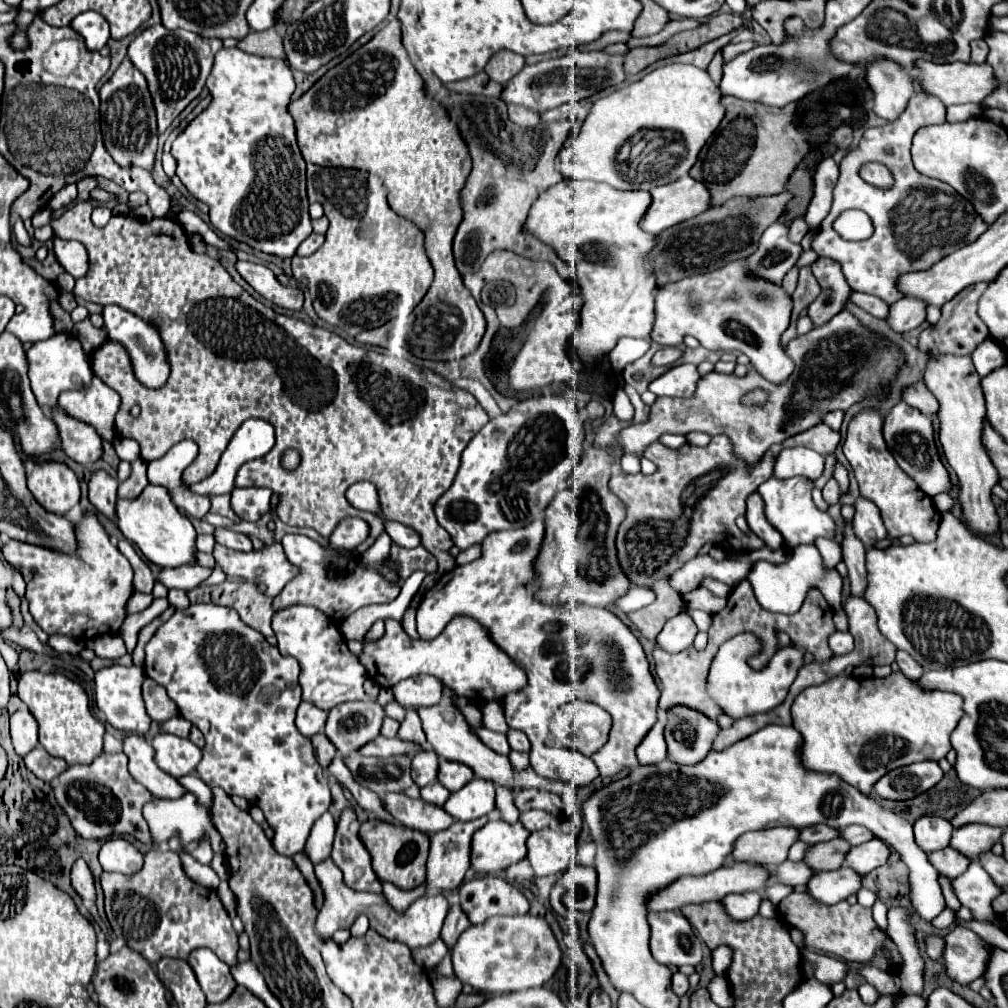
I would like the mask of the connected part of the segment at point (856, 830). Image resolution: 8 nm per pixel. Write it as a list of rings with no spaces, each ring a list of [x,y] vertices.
[[[850,825],[842,831],[842,837],[850,843],[850,845],[862,845],[870,839],[874,839],[874,833],[870,833],[870,829],[862,827],[862,825]]]

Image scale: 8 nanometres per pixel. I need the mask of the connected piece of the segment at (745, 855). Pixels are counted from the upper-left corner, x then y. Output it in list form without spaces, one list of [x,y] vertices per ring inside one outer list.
[[[772,827],[764,831],[752,831],[736,841],[732,859],[762,863],[776,869],[788,857],[788,849],[798,841],[800,829],[796,827]]]

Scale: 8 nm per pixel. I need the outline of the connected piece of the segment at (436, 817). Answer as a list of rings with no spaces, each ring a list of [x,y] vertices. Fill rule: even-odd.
[[[386,793],[382,803],[386,813],[390,813],[396,823],[422,833],[438,833],[454,823],[442,807],[430,805],[422,799],[410,799],[402,793]]]

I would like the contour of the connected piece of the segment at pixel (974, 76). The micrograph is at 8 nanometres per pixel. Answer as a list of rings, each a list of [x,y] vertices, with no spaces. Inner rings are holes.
[[[918,61],[918,83],[924,91],[936,95],[942,99],[944,105],[956,105],[956,103],[982,103],[1000,83],[994,77],[994,71],[988,63],[930,63],[930,61]]]

